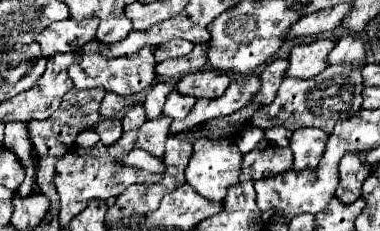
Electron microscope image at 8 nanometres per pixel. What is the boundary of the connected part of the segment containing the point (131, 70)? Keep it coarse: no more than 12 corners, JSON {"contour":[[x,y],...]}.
{"contour":[[108,44],[78,48],[68,76],[76,88],[120,96],[156,80],[156,48],[106,58]]}

